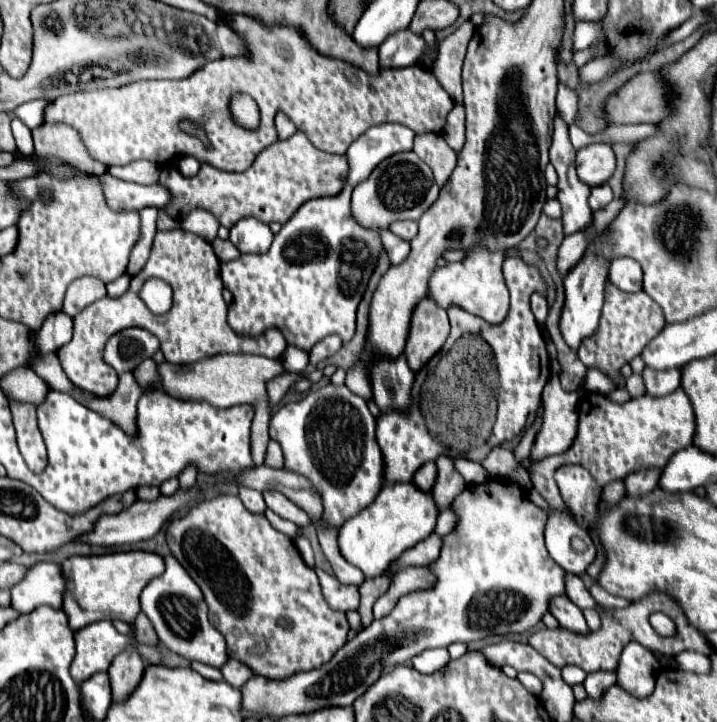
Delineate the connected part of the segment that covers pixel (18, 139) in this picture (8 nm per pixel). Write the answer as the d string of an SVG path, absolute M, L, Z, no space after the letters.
M15 115L11 117L11 129L13 129L13 135L15 135L15 143L17 143L17 149L25 155L31 155L33 153L33 137L31 137L31 129L25 127L25 123L21 123L21 119L17 119Z

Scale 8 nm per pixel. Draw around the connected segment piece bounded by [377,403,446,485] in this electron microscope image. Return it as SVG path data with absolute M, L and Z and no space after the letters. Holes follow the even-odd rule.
M413 403L407 415L399 413L387 413L377 419L377 443L381 447L383 463L385 463L385 485L387 483L397 483L397 481L411 481L415 471L427 463L435 461L441 453L446 452L446 446L438 439L435 439L425 424L425 419L418 403ZM423 435L423 439L421 439Z

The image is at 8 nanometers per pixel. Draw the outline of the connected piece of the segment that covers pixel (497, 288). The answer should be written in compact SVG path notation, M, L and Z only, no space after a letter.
M477 247L467 251L467 257L461 263L449 263L447 267L439 267L429 281L429 297L441 309L461 307L471 315L485 319L491 325L497 325L505 319L509 311L509 291L503 281L501 265L505 261L503 251L487 251L485 247Z

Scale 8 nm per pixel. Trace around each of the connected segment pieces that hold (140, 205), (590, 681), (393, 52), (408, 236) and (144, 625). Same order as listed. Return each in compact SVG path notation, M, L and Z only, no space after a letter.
M109 173L99 175L101 187L105 187L105 201L113 211L139 211L145 207L163 207L171 201L169 191L161 187L159 183L155 185L139 185L139 183L129 183L121 181Z
M615 671L589 673L587 679L585 679L585 683L583 683L583 687L585 687L589 699L601 699L601 695L603 695L611 685L615 685L615 681L617 681Z
M407 27L401 31L395 31L381 43L379 47L379 65L381 67L409 67L421 63L423 57L429 57L431 61L437 59L437 51L429 49L421 35L413 35Z
M397 221L397 223L391 223L389 229L405 241L411 241L417 235L417 223L415 221Z
M139 613L139 617L135 619L135 639L141 645L157 645L159 643L159 639L157 639L149 619L145 617L145 613Z

